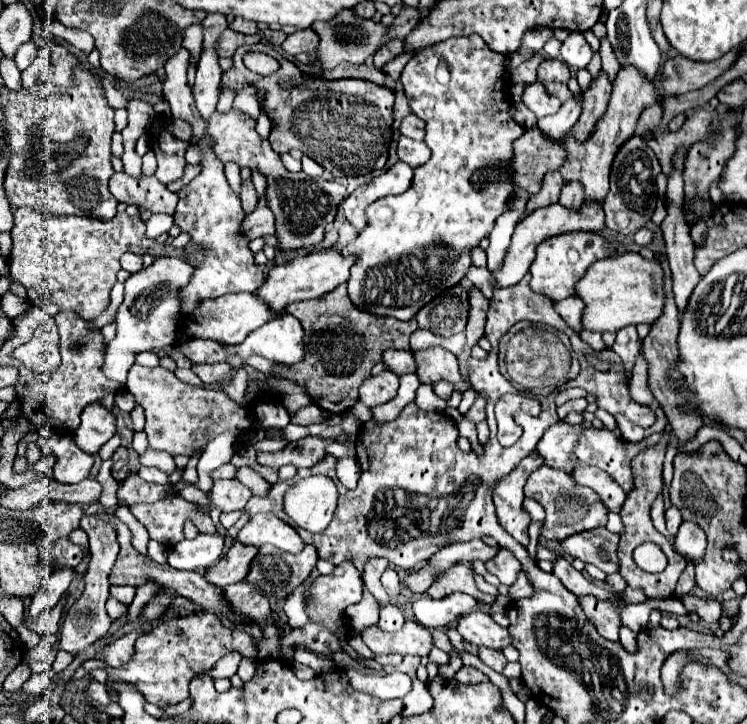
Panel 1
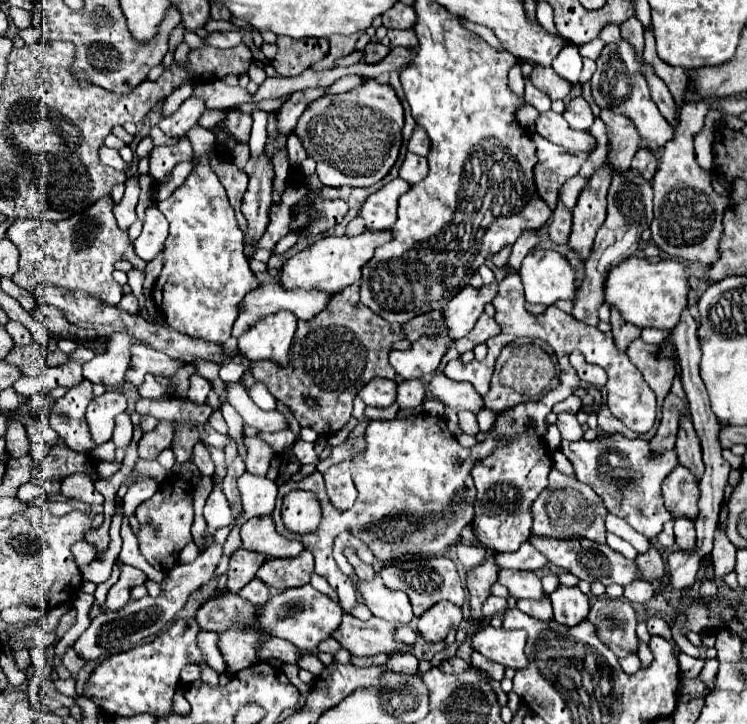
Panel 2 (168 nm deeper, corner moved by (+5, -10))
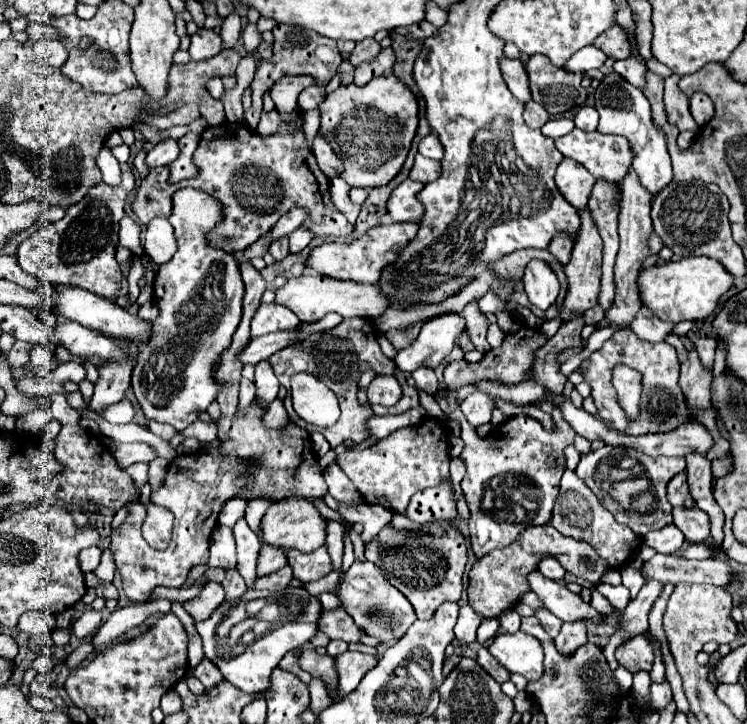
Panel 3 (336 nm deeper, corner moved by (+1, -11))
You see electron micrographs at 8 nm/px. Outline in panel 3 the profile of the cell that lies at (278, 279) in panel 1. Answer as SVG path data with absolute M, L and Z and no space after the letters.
M419 221L415 223L391 223L391 225L377 225L369 229L363 237L355 239L353 243L323 243L321 247L313 249L311 257L307 259L307 267L335 279L351 279L357 283L377 283L381 277L383 267L395 261L395 255L415 239L419 229Z

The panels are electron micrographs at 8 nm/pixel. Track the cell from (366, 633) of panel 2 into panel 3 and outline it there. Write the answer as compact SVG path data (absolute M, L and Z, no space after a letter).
M323 609L323 615L319 617L319 631L323 631L329 639L343 639L345 643L357 643L357 639L365 635L343 609Z

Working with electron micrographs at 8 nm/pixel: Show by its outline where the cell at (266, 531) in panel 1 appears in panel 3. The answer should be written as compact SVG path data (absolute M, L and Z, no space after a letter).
M287 497L281 499L277 503L273 503L267 513L263 515L263 541L269 545L277 545L277 547L285 547L285 549L297 549L303 553L315 551L321 545L325 545L325 537L327 537L327 529L325 529L327 519L319 513L319 509L313 505L313 501L309 499L301 499L301 497Z

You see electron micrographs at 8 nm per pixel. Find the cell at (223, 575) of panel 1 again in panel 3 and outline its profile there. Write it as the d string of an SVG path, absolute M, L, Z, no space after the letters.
M269 543L261 545L259 563L257 563L257 577L279 571L285 565L287 565L287 555L285 555L283 547L275 547L275 545L269 545Z

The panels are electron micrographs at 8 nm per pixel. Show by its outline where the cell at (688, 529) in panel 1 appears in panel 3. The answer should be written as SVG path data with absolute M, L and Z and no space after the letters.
M673 507L673 519L689 543L709 539L709 515L699 507Z

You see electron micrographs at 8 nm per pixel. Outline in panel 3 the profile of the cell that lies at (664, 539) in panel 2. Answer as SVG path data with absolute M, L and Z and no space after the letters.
M667 525L663 529L647 533L645 545L653 547L659 553L677 553L685 545L685 537L675 525Z

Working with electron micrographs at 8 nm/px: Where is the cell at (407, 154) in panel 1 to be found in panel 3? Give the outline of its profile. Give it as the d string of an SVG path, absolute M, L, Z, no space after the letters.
M417 155L409 177L415 179L415 181L421 181L421 183L429 183L429 181L439 179L439 173L441 173L441 163L439 161L433 161L433 159L427 159L423 155Z

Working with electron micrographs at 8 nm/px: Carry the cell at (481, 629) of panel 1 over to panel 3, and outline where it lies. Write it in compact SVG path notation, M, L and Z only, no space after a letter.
M527 633L497 635L489 651L509 673L519 673L527 681L537 681L545 673L541 643Z

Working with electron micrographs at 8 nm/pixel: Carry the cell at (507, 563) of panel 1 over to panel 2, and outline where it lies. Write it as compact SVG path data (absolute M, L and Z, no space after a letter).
M499 570L499 584L503 584L513 598L541 598L545 592L541 588L539 576L529 570Z

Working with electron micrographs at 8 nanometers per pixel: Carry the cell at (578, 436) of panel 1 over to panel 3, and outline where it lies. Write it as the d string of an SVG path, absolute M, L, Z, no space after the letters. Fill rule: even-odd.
M601 447L599 451L591 451L587 455L581 455L581 461L577 465L577 475L587 483L587 487L599 497L599 501L613 513L613 517L631 527L637 535L647 535L649 531L661 529L669 523L673 523L671 517L671 503L667 501L667 483L671 477L679 471L685 469L685 459L683 457L647 457L639 451L625 449L625 447ZM631 479L645 479L639 481L637 487L639 491L631 493L631 487L619 487L621 481L631 481ZM653 495L653 503L649 503L647 497Z

